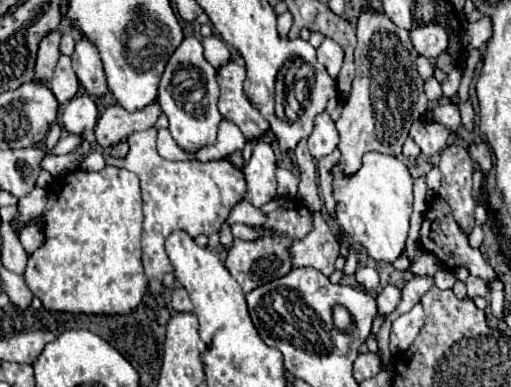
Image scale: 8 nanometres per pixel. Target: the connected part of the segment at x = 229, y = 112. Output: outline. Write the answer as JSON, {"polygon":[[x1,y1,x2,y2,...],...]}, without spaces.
{"polygon":[[226,62,218,68,218,84,220,84,220,100,218,112,224,120,234,122,246,140,258,140,268,132,268,122,264,122,262,114,244,98,242,82,246,78,244,66,236,62]]}

